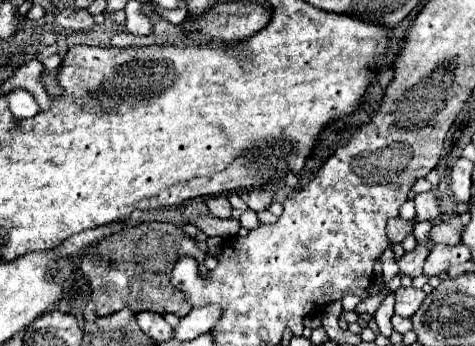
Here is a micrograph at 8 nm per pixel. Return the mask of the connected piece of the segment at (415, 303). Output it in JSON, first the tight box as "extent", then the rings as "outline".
{"extent":[395,288,425,316],"outline":[[[399,288],[395,292],[395,314],[399,314],[399,316],[413,316],[419,310],[423,300],[425,300],[425,292],[423,290]]]}

